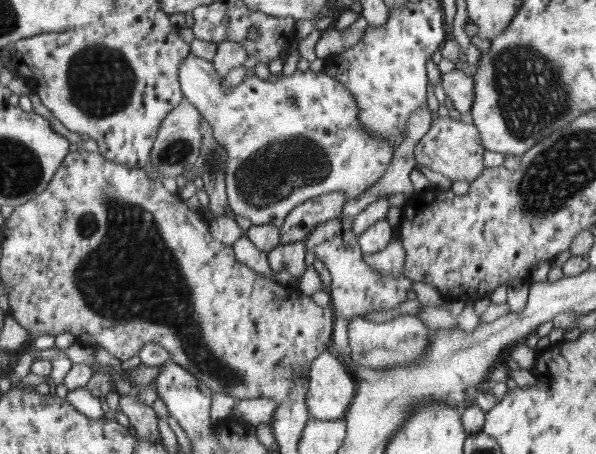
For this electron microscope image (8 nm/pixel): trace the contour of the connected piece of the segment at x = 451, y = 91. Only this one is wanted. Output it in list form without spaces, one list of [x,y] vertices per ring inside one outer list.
[[[456,69],[451,73],[442,74],[443,90],[447,99],[451,99],[454,109],[468,117],[473,105],[473,75],[467,76],[461,70]]]

